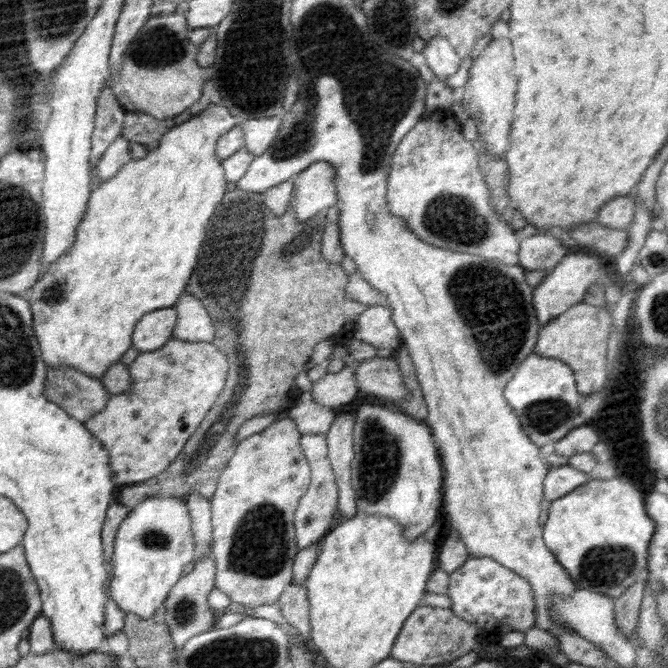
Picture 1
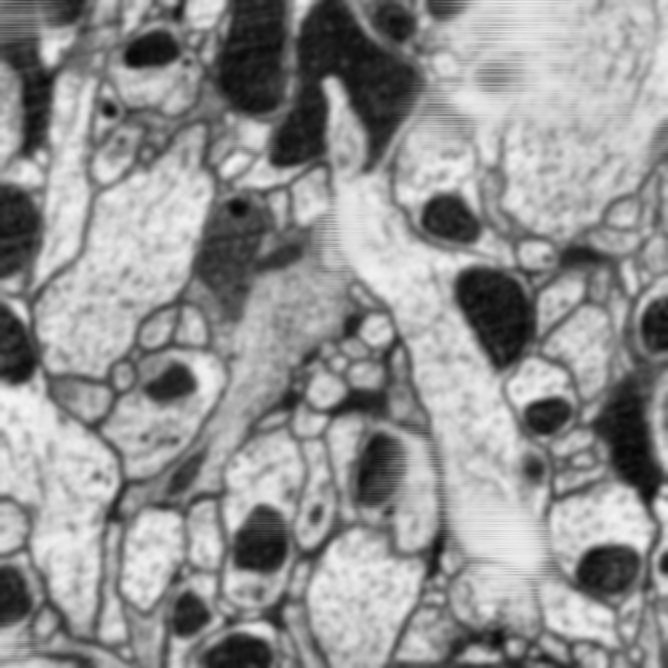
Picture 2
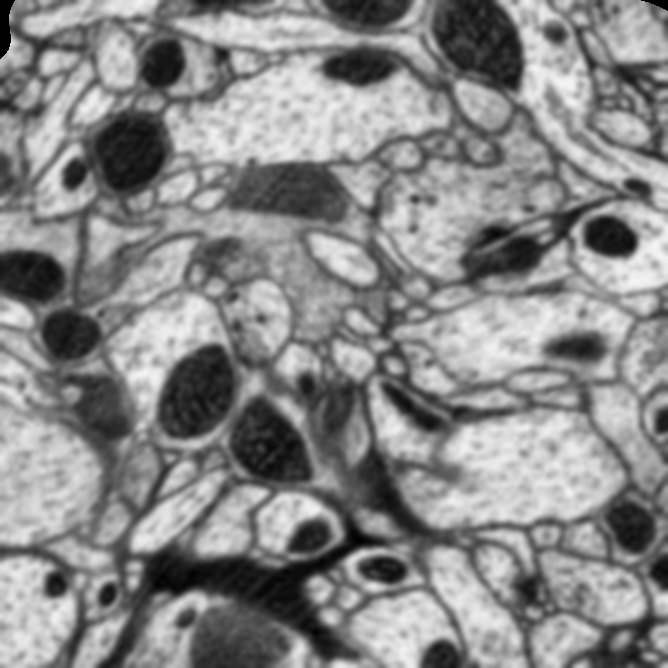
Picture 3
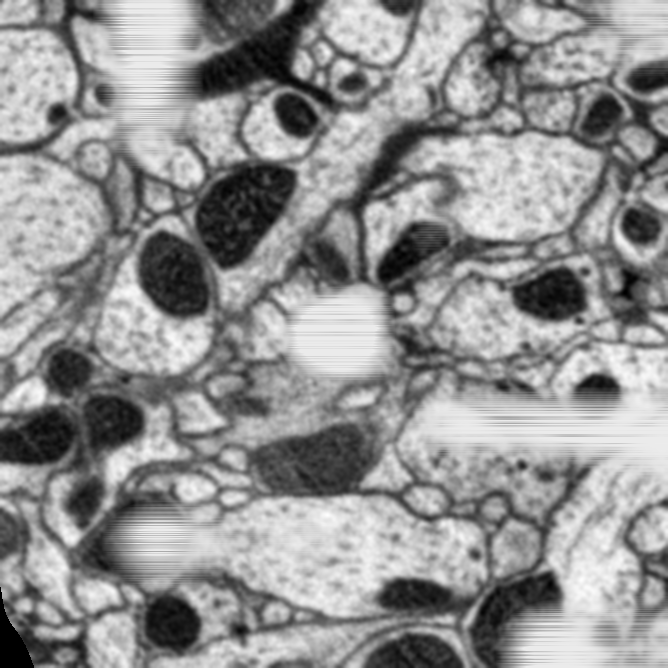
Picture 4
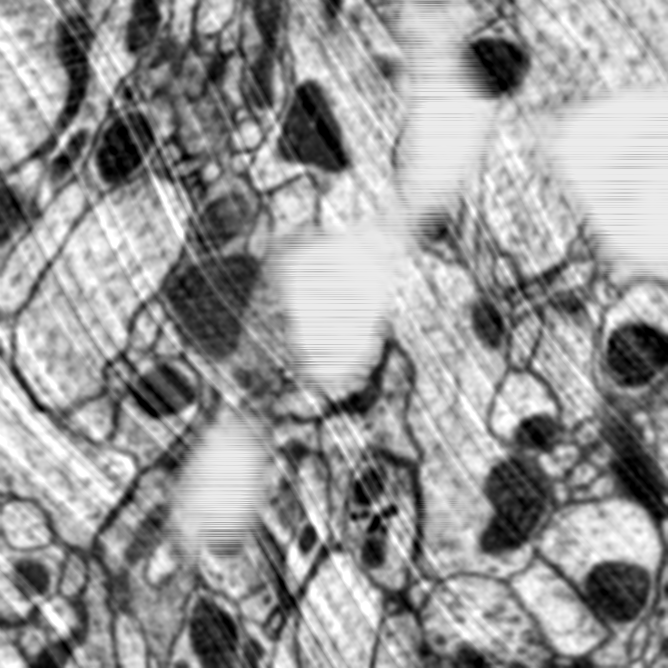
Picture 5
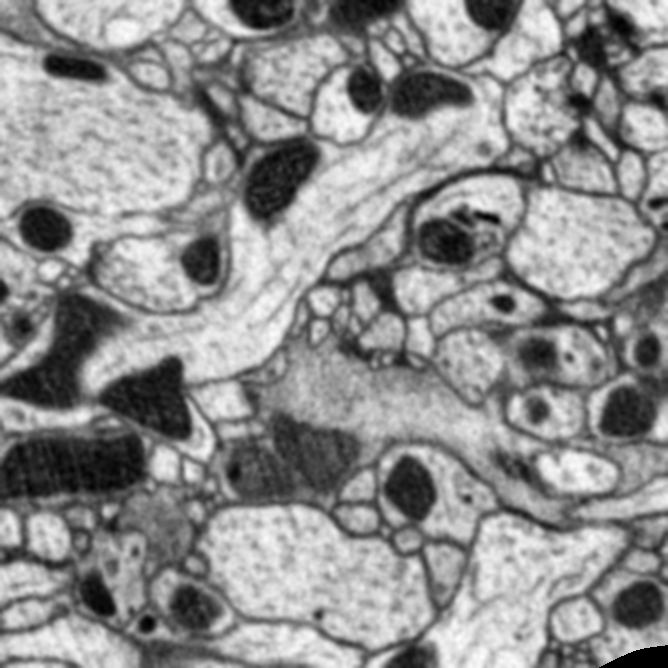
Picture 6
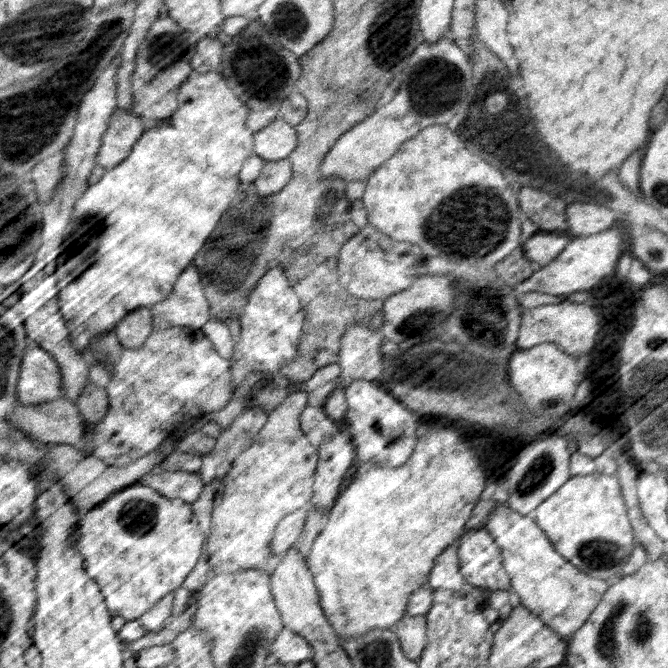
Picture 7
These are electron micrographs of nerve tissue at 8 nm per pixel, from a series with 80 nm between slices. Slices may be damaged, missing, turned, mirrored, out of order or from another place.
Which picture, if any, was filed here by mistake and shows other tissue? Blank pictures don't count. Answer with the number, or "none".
none

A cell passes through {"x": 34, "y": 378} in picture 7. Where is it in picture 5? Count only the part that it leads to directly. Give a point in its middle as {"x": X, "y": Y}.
{"x": 94, "y": 421}

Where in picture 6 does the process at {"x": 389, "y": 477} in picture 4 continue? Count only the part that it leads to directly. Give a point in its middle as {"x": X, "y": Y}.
{"x": 363, "y": 485}

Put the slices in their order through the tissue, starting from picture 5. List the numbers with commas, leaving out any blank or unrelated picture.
5, 6, 2, 1, 4, 3, 7

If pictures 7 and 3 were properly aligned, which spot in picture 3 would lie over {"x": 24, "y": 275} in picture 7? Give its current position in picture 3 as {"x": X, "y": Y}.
{"x": 397, "y": 27}

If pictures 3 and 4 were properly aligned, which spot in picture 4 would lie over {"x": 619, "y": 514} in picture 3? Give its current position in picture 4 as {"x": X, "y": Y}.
{"x": 588, "y": 136}

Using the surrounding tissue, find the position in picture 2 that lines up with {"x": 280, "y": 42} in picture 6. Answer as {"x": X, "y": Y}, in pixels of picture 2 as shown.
{"x": 618, "y": 342}

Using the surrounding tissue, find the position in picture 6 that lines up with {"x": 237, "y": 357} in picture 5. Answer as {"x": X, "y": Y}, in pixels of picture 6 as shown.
{"x": 370, "y": 415}

